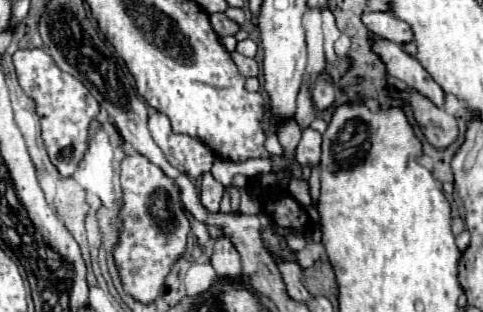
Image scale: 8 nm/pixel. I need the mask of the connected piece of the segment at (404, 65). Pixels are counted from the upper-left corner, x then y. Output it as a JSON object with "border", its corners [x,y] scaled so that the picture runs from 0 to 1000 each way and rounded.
{"border":[[[774,131],[770,157],[791,183],[799,202],[799,221],[812,247],[841,266],[849,285],[865,292],[870,304],[886,311],[903,343],[919,337],[919,292],[911,272],[878,228],[878,215],[865,202],[865,189],[849,183],[832,144],[812,131]]]}

